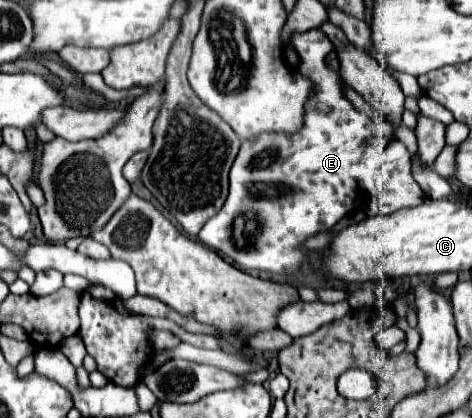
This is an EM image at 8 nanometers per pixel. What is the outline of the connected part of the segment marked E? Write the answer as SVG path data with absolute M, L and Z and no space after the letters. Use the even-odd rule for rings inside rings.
M312 29L294 35L292 43L302 61L300 73L310 77L316 85L308 101L306 121L294 135L262 133L250 141L242 141L240 153L230 169L228 199L198 233L198 239L206 247L220 251L240 267L272 273L296 273L306 269L306 255L300 243L318 231L328 231L352 211L358 197L358 181L352 177L352 167L362 163L372 149L386 145L386 139L376 131L376 123L344 99L340 75L324 65L324 57L334 49L330 39L320 29ZM242 213L254 213L260 225L246 249L238 249L238 245L230 241L234 219Z

